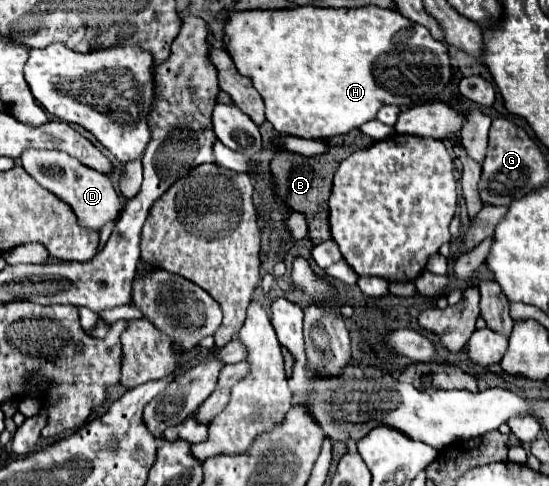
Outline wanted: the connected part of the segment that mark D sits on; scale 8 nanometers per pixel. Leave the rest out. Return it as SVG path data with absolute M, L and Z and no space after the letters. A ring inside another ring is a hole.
M26 150L26 154L22 154L22 158L20 158L20 166L40 186L54 192L58 198L62 198L66 204L70 204L74 214L78 216L80 226L100 230L108 220L120 216L122 202L120 202L118 192L110 184L108 176L80 164L76 158L68 156L66 152L58 152L58 150Z

